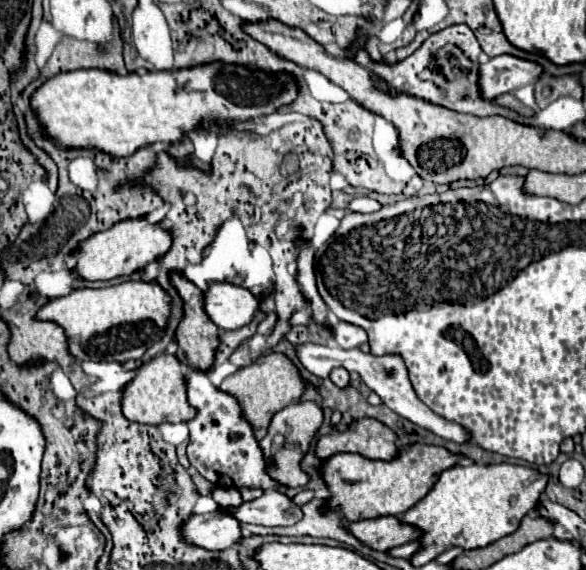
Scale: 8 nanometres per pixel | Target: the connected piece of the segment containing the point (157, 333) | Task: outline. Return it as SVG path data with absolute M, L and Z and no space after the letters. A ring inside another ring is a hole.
M129 280L109 288L79 288L67 296L49 300L39 312L39 320L53 320L65 328L69 350L77 362L127 362L143 358L147 348L165 336L173 310L171 294L157 282Z

